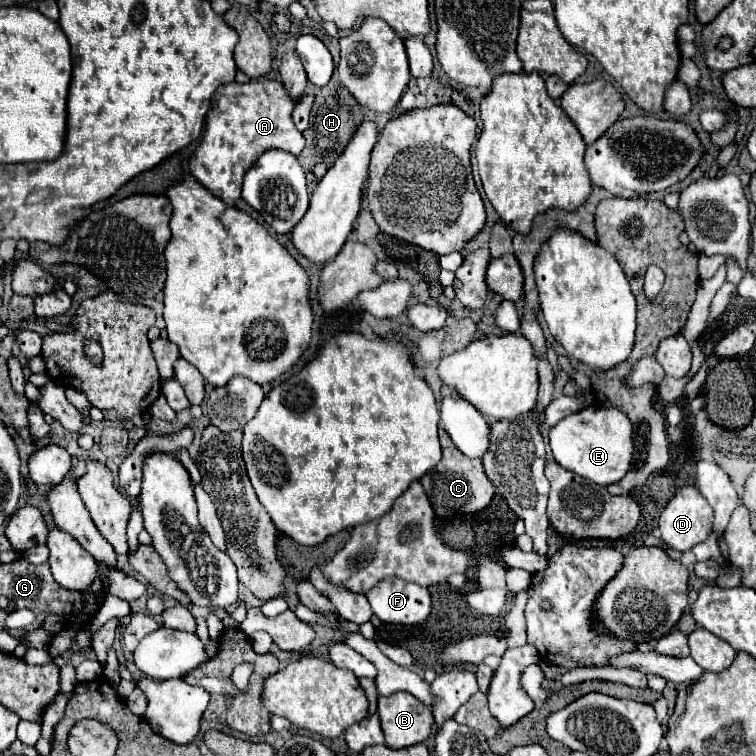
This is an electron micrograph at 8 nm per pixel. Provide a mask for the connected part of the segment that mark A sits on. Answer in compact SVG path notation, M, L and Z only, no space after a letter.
M270 78L250 80L248 84L230 82L220 86L214 92L212 106L206 116L202 142L188 160L192 176L224 204L236 206L242 198L240 186L244 182L244 174L256 158L260 158L260 154L266 150L284 150L298 156L304 150L304 136L292 122L294 108L296 102L286 96L284 84Z

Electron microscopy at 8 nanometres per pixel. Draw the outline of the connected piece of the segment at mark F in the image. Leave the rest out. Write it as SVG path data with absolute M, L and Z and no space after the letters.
M382 578L366 598L374 616L386 624L424 622L432 604L428 588L402 578Z

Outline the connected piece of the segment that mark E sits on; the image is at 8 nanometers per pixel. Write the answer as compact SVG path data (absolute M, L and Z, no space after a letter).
M590 406L570 414L550 430L550 448L562 468L572 470L574 474L580 474L596 484L610 486L626 476L640 446L634 438L634 426L624 412L616 408Z

